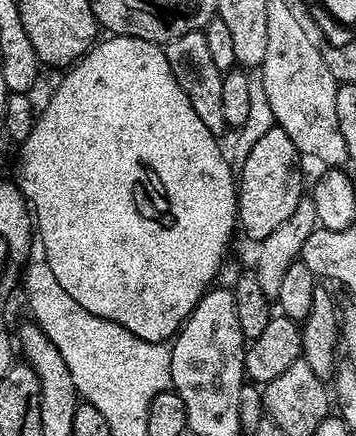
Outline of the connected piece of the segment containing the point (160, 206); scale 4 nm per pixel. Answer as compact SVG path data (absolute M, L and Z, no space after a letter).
M109 35L104 39L63 73L65 76L61 78L60 85L53 90L48 105L44 109L42 107L39 109L36 125L19 145L18 185L34 213L38 244L44 247L42 258L48 263L50 270L54 270L54 278L58 278L58 286L62 286L62 290L66 290L66 294L70 294L70 298L74 298L74 302L82 306L82 310L90 310L90 314L98 318L118 322L118 326L130 330L130 334L146 342L163 344L171 341L180 331L181 324L188 319L194 306L198 306L204 293L213 287L225 263L224 255L232 244L232 235L237 235L238 232L236 219L238 180L234 171L222 158L217 133L206 130L202 118L194 114L194 106L190 106L190 98L186 98L182 86L178 86L163 47L133 36Z

